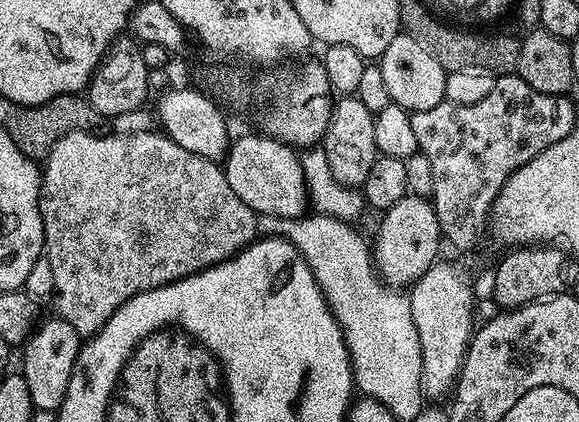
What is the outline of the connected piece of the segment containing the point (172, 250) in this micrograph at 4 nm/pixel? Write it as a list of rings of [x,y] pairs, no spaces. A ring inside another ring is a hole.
[[[152,129],[147,132],[133,133],[132,135],[116,135],[107,133],[99,135],[90,131],[74,131],[61,141],[52,145],[47,152],[45,162],[41,167],[43,185],[41,188],[41,206],[43,208],[43,246],[45,248],[45,263],[51,266],[51,283],[55,286],[55,307],[58,318],[69,321],[73,329],[81,337],[90,337],[103,330],[105,321],[113,315],[115,310],[137,293],[155,289],[166,283],[172,283],[178,279],[189,277],[198,271],[204,271],[206,267],[212,267],[214,263],[223,263],[233,258],[238,251],[254,243],[257,238],[257,216],[233,188],[225,177],[222,166],[214,159],[197,157],[197,153],[189,153],[189,149],[181,149],[177,141],[173,141],[168,135]]]

